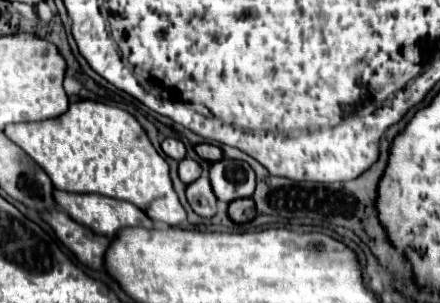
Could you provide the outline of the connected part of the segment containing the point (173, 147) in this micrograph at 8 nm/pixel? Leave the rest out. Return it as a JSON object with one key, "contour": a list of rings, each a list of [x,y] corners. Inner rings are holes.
{"contour":[[[164,139],[164,141],[162,141],[162,151],[164,151],[168,157],[172,157],[174,161],[182,161],[182,159],[186,157],[186,147],[184,147],[184,143],[178,141],[178,139]]]}

